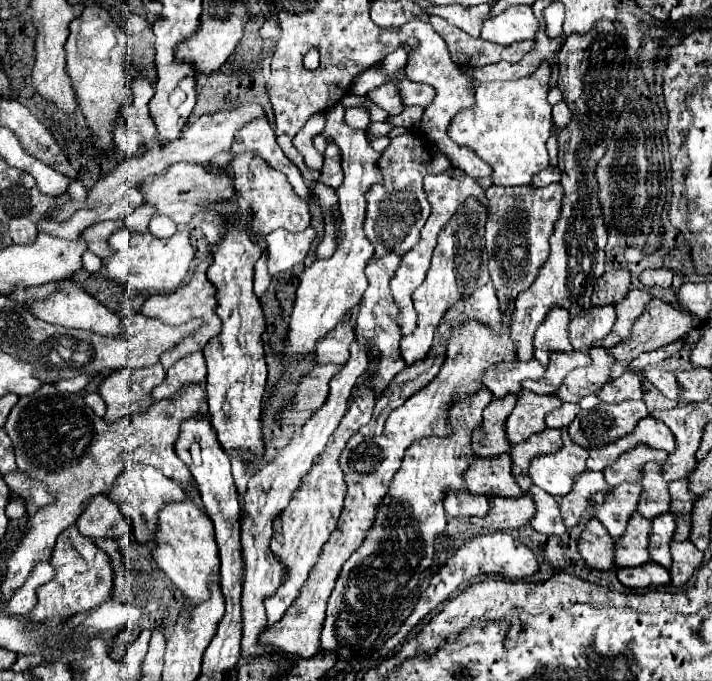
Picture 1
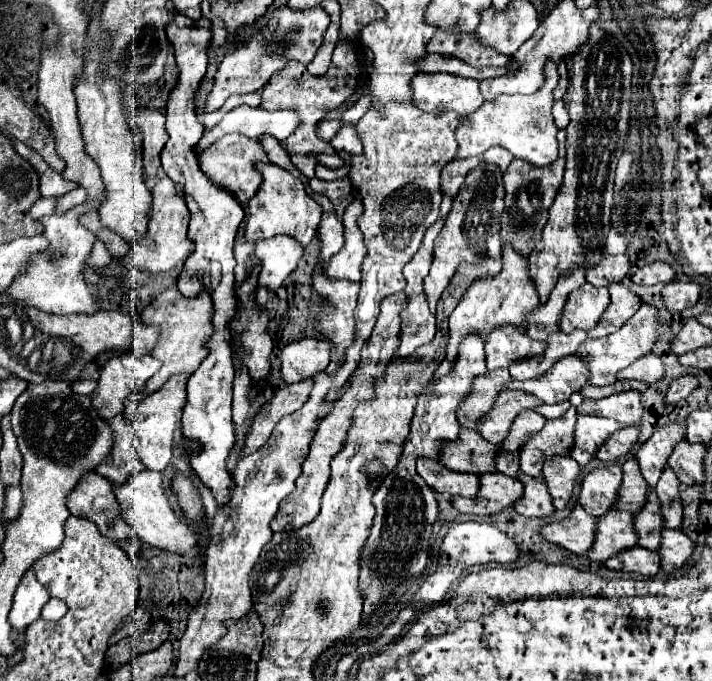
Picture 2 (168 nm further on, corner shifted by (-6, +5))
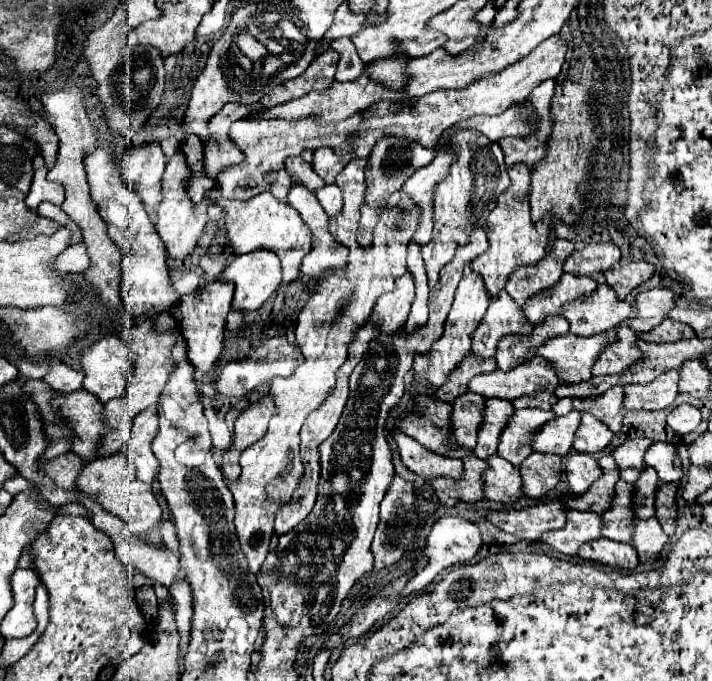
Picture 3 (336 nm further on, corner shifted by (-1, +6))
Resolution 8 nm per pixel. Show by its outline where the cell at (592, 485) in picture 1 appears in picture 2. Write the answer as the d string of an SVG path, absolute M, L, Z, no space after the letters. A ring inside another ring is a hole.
M549 457L543 463L543 481L551 493L553 507L565 509L573 491L573 481L581 467L571 457Z

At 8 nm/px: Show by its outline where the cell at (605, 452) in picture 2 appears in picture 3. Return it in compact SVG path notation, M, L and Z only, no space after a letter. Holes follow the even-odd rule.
M582 412L580 428L574 438L574 450L584 452L584 454L596 454L602 452L614 438L614 432L606 428L598 418L590 416L588 412Z

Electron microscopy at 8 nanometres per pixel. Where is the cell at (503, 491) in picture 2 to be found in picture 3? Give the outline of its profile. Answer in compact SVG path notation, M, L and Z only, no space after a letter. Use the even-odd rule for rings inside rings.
M478 456L464 458L464 478L450 480L450 478L436 478L432 480L432 488L444 506L456 506L460 502L476 504L484 498L482 492L482 472L486 472L486 460Z

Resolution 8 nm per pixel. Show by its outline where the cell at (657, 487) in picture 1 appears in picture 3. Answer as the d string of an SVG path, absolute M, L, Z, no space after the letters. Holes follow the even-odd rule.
M610 454L602 456L598 460L598 464L602 466L602 476L598 482L594 482L594 486L580 498L574 498L570 494L564 496L568 508L572 510L590 510L596 514L606 512L606 508L610 508L610 502L614 500L614 484L616 480L620 480L620 472L618 466L614 464L614 458Z

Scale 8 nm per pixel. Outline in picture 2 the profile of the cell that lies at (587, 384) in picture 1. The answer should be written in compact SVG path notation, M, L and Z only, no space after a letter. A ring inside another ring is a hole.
M569 355L559 359L547 373L537 379L527 381L511 381L507 389L517 389L535 395L543 403L561 403L571 397L571 393L579 391L587 385L587 367L579 357Z

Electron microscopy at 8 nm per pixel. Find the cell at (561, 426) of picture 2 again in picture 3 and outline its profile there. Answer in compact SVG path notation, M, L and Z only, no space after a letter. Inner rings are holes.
M528 408L528 410L516 410L498 444L498 456L508 460L514 466L520 466L522 460L533 452L532 439L534 432L546 424L546 420L552 420L556 414L552 410L540 410L540 408Z

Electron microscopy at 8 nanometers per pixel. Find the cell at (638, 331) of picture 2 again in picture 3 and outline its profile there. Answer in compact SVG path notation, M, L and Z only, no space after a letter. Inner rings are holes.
M618 328L588 338L574 334L556 336L554 340L548 340L544 346L540 346L538 354L552 362L552 366L560 372L560 378L564 382L568 384L584 382L592 378L590 368L594 366L594 360L598 360L598 356L606 350L606 346L614 344L616 338Z

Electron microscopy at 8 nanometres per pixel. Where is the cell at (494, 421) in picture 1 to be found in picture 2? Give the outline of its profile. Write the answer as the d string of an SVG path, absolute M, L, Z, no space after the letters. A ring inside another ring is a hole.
M495 369L475 377L469 395L465 397L463 405L459 405L457 411L459 423L475 429L475 421L479 421L483 413L487 413L487 409L495 403L497 393L507 387L507 381L511 381L507 369Z

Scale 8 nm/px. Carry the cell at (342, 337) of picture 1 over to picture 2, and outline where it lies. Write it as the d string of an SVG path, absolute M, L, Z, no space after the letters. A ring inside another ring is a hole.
M305 337L289 343L281 351L281 379L285 383L299 383L325 371L329 365L331 343L319 337Z

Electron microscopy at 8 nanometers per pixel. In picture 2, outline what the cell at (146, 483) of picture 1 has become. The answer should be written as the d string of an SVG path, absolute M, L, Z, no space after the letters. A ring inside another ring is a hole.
M115 415L107 421L113 429L113 449L107 461L95 467L95 471L113 483L123 483L131 473L145 469L137 457L137 437L131 423L123 415Z

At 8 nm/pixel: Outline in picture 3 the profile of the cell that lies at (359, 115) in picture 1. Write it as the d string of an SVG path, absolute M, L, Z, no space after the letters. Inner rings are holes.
M336 184L316 190L316 198L326 208L328 216L336 216L340 212L340 208L342 208L342 190Z

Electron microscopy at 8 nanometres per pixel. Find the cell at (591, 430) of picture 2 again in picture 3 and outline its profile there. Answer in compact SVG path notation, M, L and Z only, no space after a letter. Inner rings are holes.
M572 410L566 416L558 416L550 422L546 422L540 432L534 436L534 450L536 452L552 452L558 456L566 456L572 452L574 432L578 430L580 412Z

